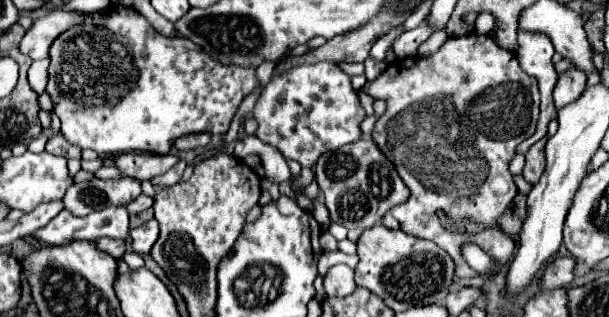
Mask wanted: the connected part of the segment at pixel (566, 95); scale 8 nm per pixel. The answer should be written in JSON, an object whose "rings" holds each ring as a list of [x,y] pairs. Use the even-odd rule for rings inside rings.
{"rings":[[[570,68],[558,74],[558,82],[554,88],[554,104],[562,108],[568,102],[574,102],[586,88],[586,74],[578,68]]]}

